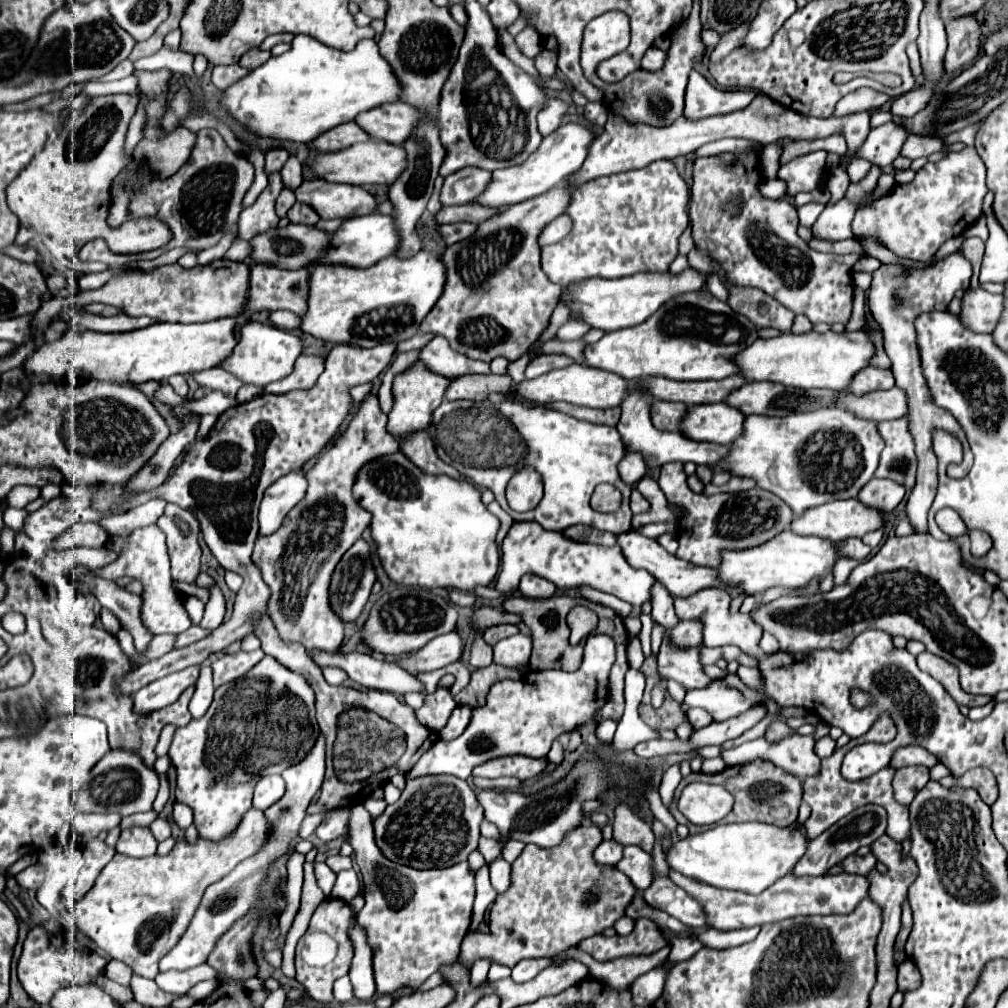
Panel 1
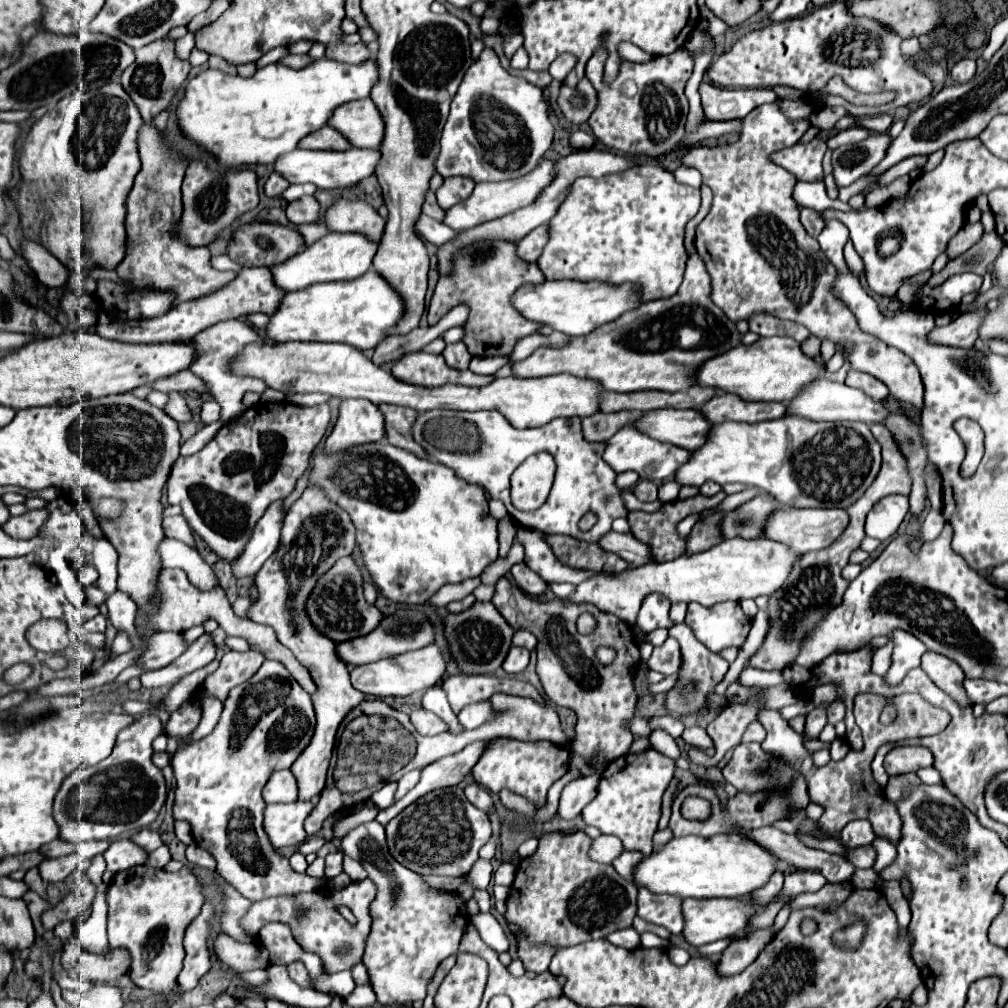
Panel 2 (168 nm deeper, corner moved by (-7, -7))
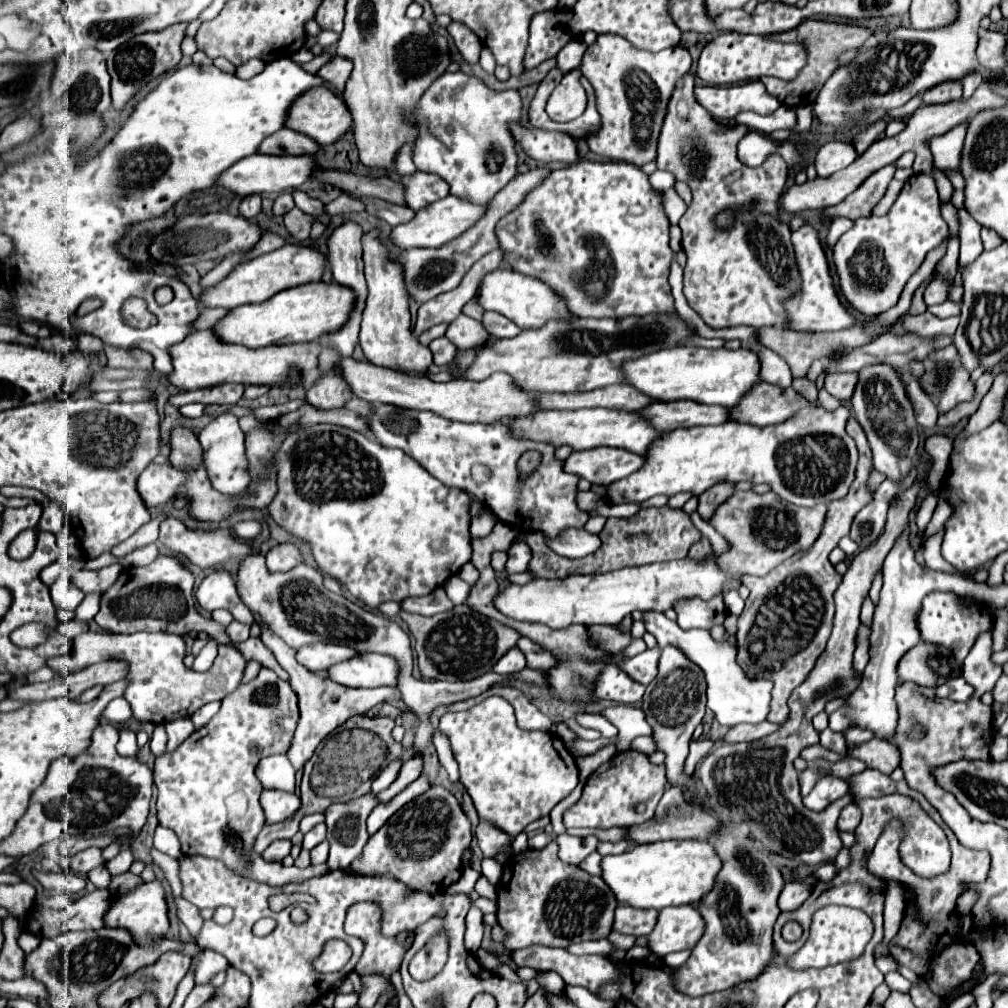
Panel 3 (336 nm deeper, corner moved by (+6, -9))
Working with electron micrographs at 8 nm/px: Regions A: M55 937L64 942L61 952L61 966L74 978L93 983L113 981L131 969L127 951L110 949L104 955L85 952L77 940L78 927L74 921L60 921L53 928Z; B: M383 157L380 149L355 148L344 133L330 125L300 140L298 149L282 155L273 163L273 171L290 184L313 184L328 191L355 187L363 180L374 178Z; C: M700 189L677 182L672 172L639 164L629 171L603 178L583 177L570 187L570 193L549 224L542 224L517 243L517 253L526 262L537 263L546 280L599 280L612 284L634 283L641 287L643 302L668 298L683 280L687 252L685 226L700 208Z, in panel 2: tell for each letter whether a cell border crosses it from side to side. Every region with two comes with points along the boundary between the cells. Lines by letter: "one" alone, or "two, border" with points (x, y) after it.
A: one
B: two, border (353, 147), (345, 150), (309, 150), (298, 148)
C: two, border (549, 224), (549, 239), (543, 247), (537, 262)

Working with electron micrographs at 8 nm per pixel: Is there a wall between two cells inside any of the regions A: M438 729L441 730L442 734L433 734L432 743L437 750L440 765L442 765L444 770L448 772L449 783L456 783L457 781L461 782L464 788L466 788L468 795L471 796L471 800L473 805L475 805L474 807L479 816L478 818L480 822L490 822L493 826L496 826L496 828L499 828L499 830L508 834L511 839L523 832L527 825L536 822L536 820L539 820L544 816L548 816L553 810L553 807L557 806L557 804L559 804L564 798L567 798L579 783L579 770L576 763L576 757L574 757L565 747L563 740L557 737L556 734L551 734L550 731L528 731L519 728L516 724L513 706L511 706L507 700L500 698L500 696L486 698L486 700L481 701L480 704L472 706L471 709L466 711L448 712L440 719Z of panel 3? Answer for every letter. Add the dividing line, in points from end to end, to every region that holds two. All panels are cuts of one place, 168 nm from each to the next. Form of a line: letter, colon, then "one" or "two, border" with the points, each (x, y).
A: two, border (442, 734), (450, 745), (452, 758), (457, 766), (459, 780)

